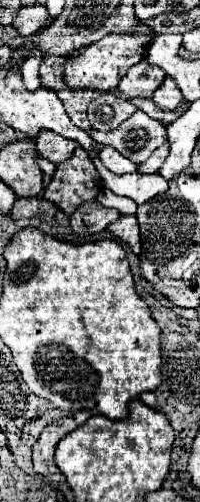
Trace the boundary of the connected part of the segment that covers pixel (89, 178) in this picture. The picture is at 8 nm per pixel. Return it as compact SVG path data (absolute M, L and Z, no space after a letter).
M77 148L73 158L57 166L55 176L41 196L55 202L67 216L71 216L77 206L81 206L81 202L95 200L101 188L103 184L93 160L89 158L89 152Z

